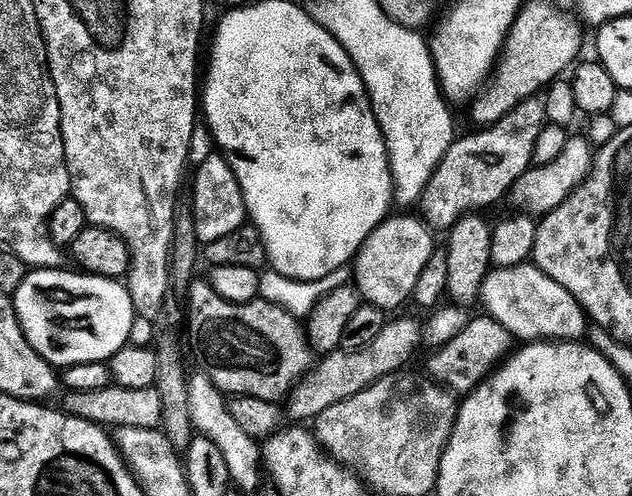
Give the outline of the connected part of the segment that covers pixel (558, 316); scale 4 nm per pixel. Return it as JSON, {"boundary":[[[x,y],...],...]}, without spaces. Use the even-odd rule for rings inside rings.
{"boundary":[[[533,264],[513,266],[507,270],[498,270],[486,275],[480,295],[481,305],[486,305],[485,313],[495,318],[501,326],[508,328],[508,332],[515,339],[526,344],[533,344],[543,340],[553,340],[558,344],[574,344],[585,339],[588,334],[588,315],[572,295],[563,286],[553,280]]]}

